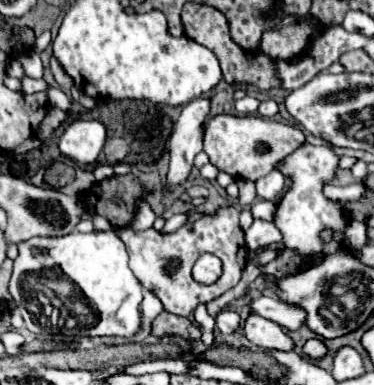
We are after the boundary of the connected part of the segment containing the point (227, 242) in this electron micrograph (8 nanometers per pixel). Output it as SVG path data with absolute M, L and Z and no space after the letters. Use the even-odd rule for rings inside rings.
M228 205L228 207L216 209L216 213L212 215L204 215L202 219L194 223L182 225L176 233L160 233L154 227L146 231L128 231L128 229L122 231L120 229L120 237L130 253L128 265L132 273L136 275L136 279L140 281L140 285L144 289L150 289L160 299L164 311L172 315L190 317L198 303L208 303L220 297L228 289L236 287L242 277L248 249L246 249L244 231L240 229L238 217L240 217L240 211ZM204 253L212 253L224 263L220 279L212 285L198 283L192 277L192 267L198 261L198 257Z

